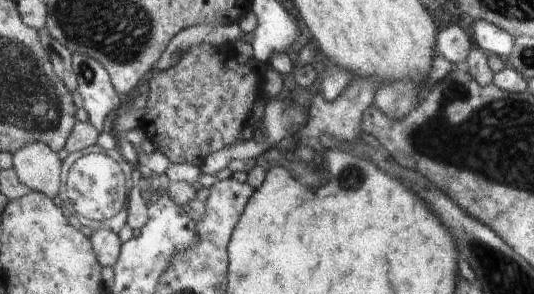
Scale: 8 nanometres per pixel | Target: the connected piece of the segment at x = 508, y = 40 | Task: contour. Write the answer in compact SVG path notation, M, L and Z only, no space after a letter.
M476 19L473 22L472 34L474 34L476 44L486 53L508 59L514 39L505 30L484 19Z

